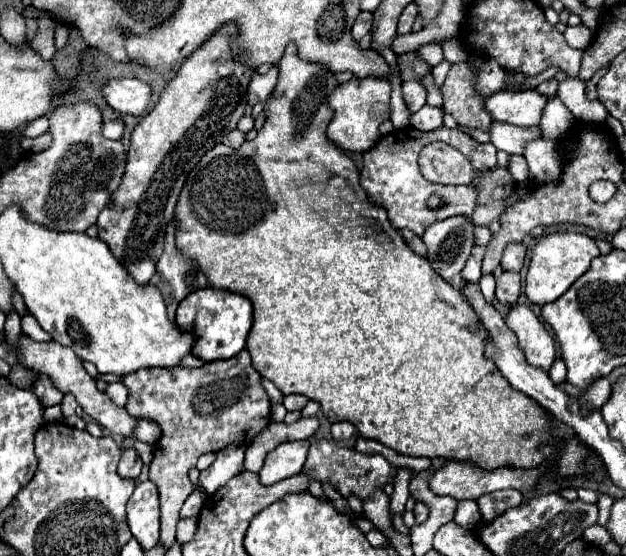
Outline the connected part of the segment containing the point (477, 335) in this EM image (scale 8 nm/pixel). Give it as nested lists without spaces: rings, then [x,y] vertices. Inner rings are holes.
[[[289,43],[283,59],[279,61],[279,81],[271,97],[265,101],[265,125],[259,129],[257,137],[253,141],[245,141],[239,149],[215,145],[189,173],[185,187],[179,195],[179,203],[175,209],[175,217],[179,221],[179,251],[199,263],[211,287],[243,293],[253,303],[253,327],[247,337],[247,351],[253,359],[255,369],[265,379],[271,379],[283,395],[297,393],[305,395],[311,401],[317,401],[329,423],[349,421],[355,425],[361,437],[375,439],[385,447],[397,451],[399,455],[469,461],[485,471],[493,471],[505,465],[511,469],[535,469],[541,463],[547,463],[547,467],[557,467],[555,475],[561,479],[589,475],[595,481],[603,483],[607,471],[603,467],[601,457],[593,455],[579,439],[557,439],[551,433],[551,421],[547,411],[525,393],[519,393],[517,389],[511,389],[511,385],[507,385],[507,379],[495,369],[495,361],[485,357],[483,329],[479,329],[479,317],[475,317],[475,311],[471,309],[471,305],[467,305],[461,291],[451,287],[443,277],[439,277],[425,257],[413,253],[405,245],[401,233],[393,229],[387,221],[387,213],[381,207],[369,203],[369,197],[359,183],[359,171],[355,163],[339,147],[327,141],[325,131],[333,119],[333,109],[329,109],[327,101],[337,85],[339,83],[335,79],[335,73],[331,73],[325,65],[303,61],[297,55],[295,45]]]

